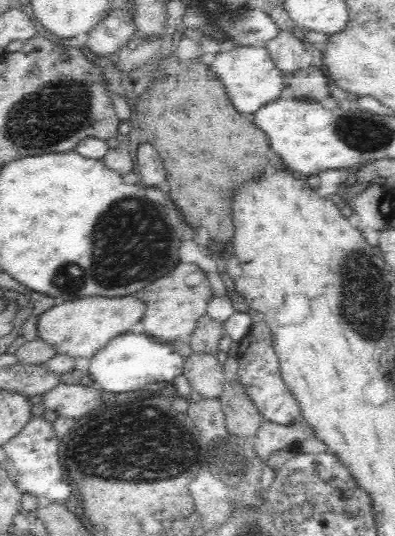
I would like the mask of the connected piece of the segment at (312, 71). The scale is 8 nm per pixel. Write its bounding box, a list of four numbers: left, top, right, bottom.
[288,65,329,100]

